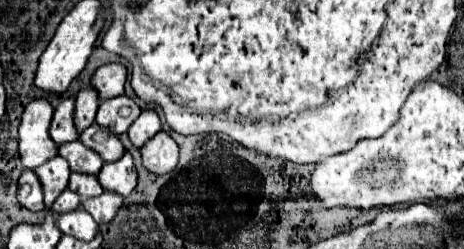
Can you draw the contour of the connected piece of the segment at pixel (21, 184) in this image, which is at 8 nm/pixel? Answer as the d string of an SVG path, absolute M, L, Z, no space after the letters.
M24 170L20 180L18 180L18 202L32 210L32 212L38 212L38 210L44 210L44 202L42 202L42 190L40 190L40 182L36 178L34 172L30 170Z

